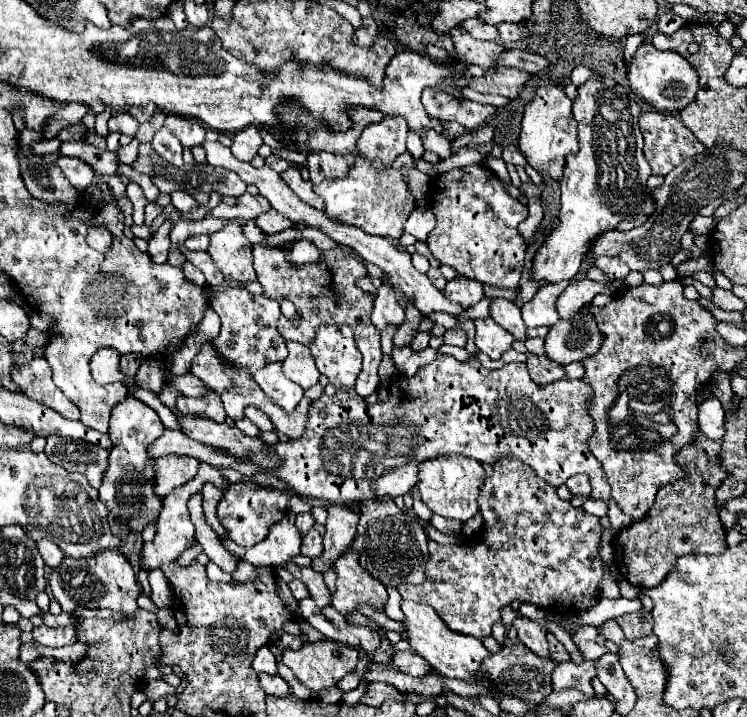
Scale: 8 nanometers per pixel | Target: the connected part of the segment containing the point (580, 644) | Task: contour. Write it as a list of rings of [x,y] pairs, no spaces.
[[[580,627],[574,635],[572,635],[572,641],[576,643],[578,651],[584,655],[584,657],[590,657],[590,653],[594,651],[596,653],[596,635],[598,635],[598,629],[596,627]]]

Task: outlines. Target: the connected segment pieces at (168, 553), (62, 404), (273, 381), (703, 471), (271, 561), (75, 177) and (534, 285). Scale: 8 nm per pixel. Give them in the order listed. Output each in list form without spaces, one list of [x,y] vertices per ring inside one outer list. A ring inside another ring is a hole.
[[[201,463],[198,469],[198,475],[196,479],[192,479],[190,483],[186,483],[182,489],[176,489],[172,491],[170,495],[166,495],[162,499],[162,511],[160,511],[160,517],[158,517],[158,533],[154,537],[154,541],[150,543],[144,543],[142,547],[142,553],[140,553],[140,567],[144,571],[152,571],[152,569],[160,569],[164,563],[172,563],[182,551],[188,549],[188,545],[194,541],[194,527],[192,527],[192,521],[190,521],[190,515],[188,515],[188,507],[186,507],[186,501],[192,497],[192,491],[202,491],[204,483],[210,481],[214,483],[216,487],[224,489],[228,487],[228,483],[220,477],[220,473],[214,469],[214,467]]]
[[[44,357],[16,369],[12,379],[30,399],[40,399],[40,403],[60,411],[60,415],[68,419],[80,419],[80,409],[54,385],[52,369]]]
[[[280,363],[262,367],[260,371],[254,373],[254,377],[260,389],[270,399],[276,399],[276,403],[280,403],[280,407],[284,407],[286,411],[292,411],[298,405],[298,401],[304,397],[304,389],[284,377]]]
[[[698,431],[694,441],[676,455],[676,463],[684,469],[686,477],[660,487],[646,519],[640,519],[614,535],[614,561],[630,585],[638,589],[656,587],[656,583],[672,571],[678,557],[688,553],[716,555],[726,549],[726,531],[720,523],[714,497],[716,489],[728,477],[728,471],[720,465],[720,451],[722,441],[712,441]]]
[[[288,513],[282,521],[278,521],[268,533],[268,537],[260,541],[256,547],[244,549],[234,543],[228,543],[228,539],[224,541],[228,551],[242,557],[244,561],[256,565],[272,565],[272,567],[280,567],[286,561],[290,561],[294,555],[298,555],[300,543],[302,543],[302,535],[294,523],[294,513]]]
[[[58,157],[60,163],[60,169],[64,171],[66,179],[78,189],[78,191],[84,191],[92,185],[92,179],[94,179],[94,169],[90,169],[84,161],[76,159],[76,157]]]
[[[526,281],[525,283],[521,284],[519,286],[520,293],[514,300],[514,303],[516,303],[516,305],[521,308],[524,303],[530,301],[530,299],[534,297],[534,295],[542,286],[543,284],[541,282],[532,281]]]

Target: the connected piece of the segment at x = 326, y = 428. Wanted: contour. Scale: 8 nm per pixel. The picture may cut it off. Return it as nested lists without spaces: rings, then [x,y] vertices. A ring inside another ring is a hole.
[[[320,325],[316,329],[314,341],[308,345],[312,351],[312,357],[316,359],[316,367],[334,383],[336,395],[322,397],[312,403],[310,421],[302,437],[290,439],[286,443],[276,443],[272,449],[280,457],[280,469],[274,471],[276,477],[284,479],[292,489],[296,489],[300,495],[312,497],[312,499],[324,499],[324,501],[364,501],[374,497],[398,497],[406,495],[416,483],[418,483],[418,465],[436,459],[440,455],[464,455],[472,457],[480,463],[494,465],[496,459],[502,455],[516,455],[524,463],[532,463],[532,455],[536,455],[536,443],[544,439],[544,427],[532,427],[532,431],[524,431],[532,419],[540,419],[540,423],[548,423],[556,411],[588,411],[588,387],[584,387],[584,381],[556,381],[550,385],[536,385],[524,363],[508,363],[500,369],[484,369],[478,359],[470,361],[458,361],[450,355],[438,353],[438,357],[420,367],[414,377],[400,375],[390,383],[390,397],[388,401],[380,401],[374,405],[368,405],[362,397],[354,391],[354,381],[362,368],[362,355],[354,343],[354,333],[348,325]],[[364,443],[380,443],[378,453],[372,453],[372,461],[366,465],[360,465],[358,453],[364,449]]]

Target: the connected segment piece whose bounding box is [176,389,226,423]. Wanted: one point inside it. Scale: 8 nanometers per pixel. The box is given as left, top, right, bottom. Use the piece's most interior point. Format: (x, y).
(209, 407)

